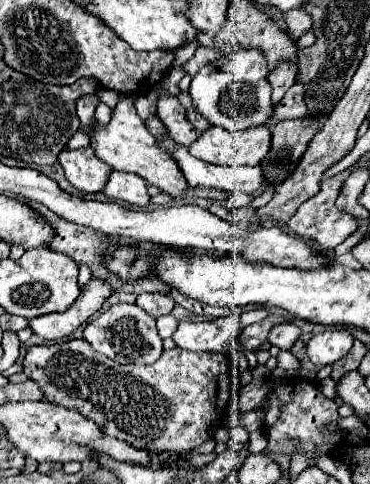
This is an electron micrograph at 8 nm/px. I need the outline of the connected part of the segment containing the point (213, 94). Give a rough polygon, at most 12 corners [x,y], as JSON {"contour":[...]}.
{"contour":[[260,49],[204,65],[194,107],[228,131],[272,117]]}

